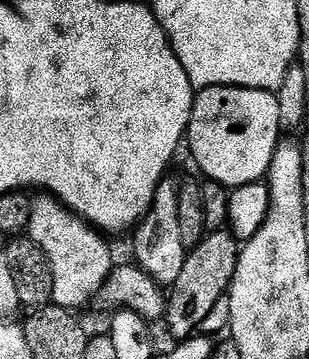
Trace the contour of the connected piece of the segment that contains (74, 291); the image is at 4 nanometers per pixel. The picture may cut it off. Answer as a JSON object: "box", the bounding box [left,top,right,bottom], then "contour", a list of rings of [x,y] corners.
{"box":[26,195,112,311],"contour":[[[39,195],[31,202],[29,227],[26,236],[31,238],[49,259],[53,267],[53,302],[62,309],[80,311],[99,296],[101,287],[112,271],[111,245],[95,226],[84,221],[61,204],[56,197]]]}

